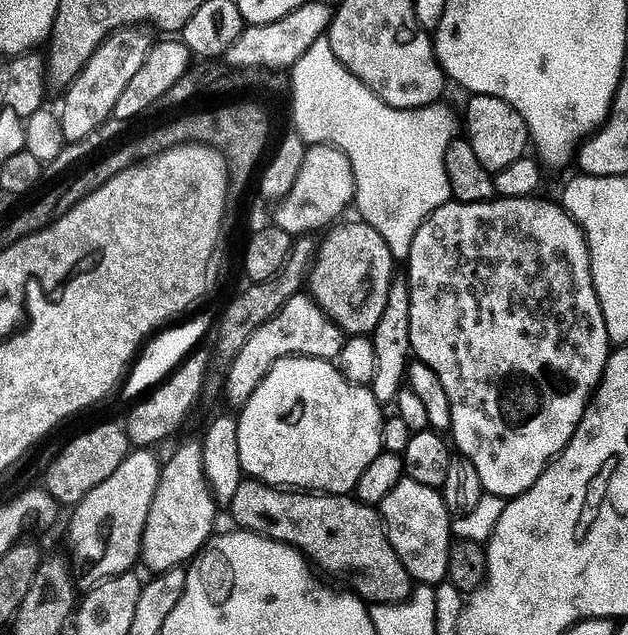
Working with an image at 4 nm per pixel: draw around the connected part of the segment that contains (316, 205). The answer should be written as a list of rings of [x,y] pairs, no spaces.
[[[312,145],[305,150],[303,166],[295,186],[281,202],[276,225],[280,229],[293,231],[298,235],[313,234],[313,229],[329,223],[346,208],[355,204],[355,187],[352,163],[333,145]]]

